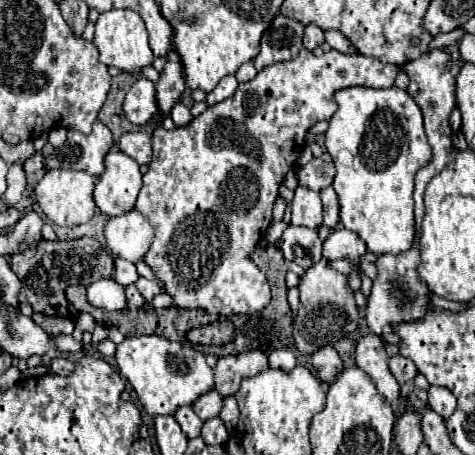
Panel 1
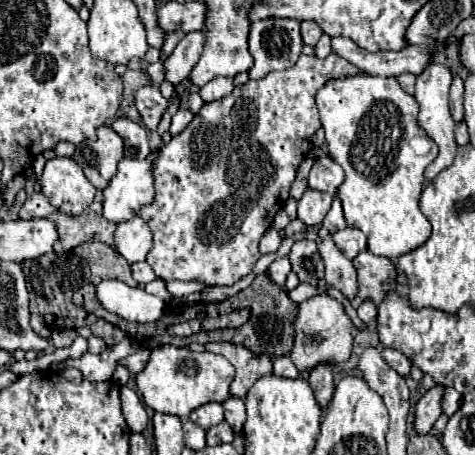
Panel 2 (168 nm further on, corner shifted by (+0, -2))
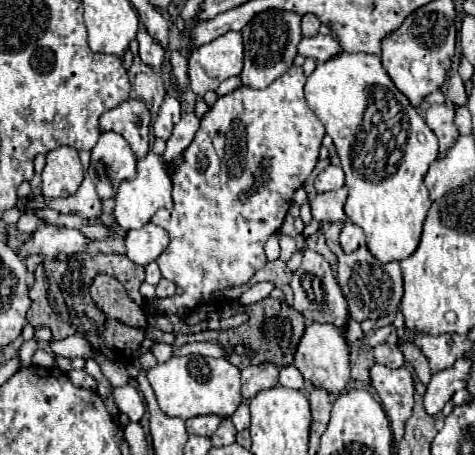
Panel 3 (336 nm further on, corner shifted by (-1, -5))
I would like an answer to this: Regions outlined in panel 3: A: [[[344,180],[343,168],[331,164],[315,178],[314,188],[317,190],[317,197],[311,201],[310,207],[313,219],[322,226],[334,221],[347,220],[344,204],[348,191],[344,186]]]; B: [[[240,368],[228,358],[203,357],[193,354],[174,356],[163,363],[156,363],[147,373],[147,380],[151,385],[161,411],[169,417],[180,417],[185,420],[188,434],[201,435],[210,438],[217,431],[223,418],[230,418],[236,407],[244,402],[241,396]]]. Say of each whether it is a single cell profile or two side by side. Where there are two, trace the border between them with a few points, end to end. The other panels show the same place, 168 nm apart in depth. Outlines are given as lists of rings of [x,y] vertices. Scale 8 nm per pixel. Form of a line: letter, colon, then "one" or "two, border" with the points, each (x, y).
A: two, border (344, 186), (325, 192), (317, 192)
B: two, border (222, 418), (218, 414), (207, 413), (191, 416), (185, 420)

